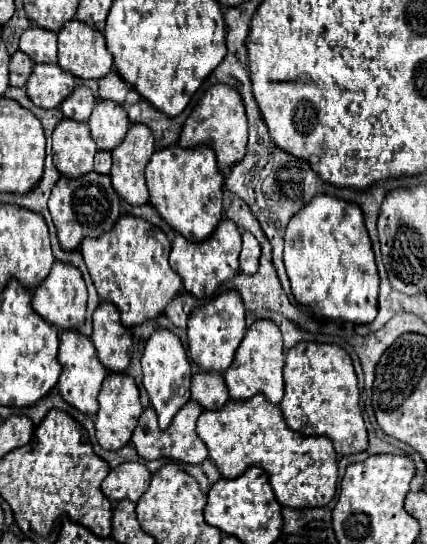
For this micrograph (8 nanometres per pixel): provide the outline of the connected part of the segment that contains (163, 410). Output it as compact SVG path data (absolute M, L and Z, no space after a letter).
M158 329L152 333L142 355L142 373L144 373L144 387L148 391L150 403L158 413L160 429L166 429L172 417L178 413L178 409L190 399L192 369L190 369L188 353L182 341L178 339L178 335L174 335L168 329Z

